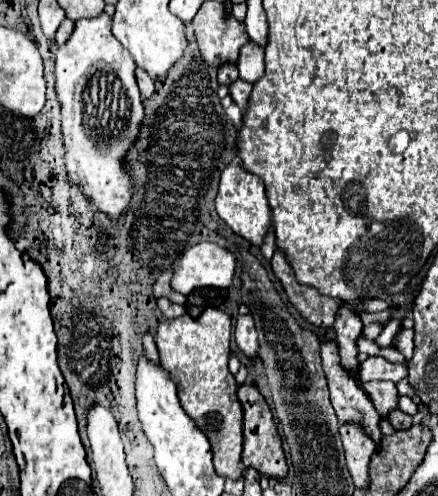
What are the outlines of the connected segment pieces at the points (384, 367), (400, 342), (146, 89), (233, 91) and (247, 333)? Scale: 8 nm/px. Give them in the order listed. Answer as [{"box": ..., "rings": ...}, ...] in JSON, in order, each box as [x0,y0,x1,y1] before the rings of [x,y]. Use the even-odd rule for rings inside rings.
[{"box":[358,356,406,382],"rings":[[[370,356],[360,364],[358,372],[362,382],[376,382],[376,380],[398,382],[406,376],[406,364],[390,364],[382,356]]]},{"box":[396,329,414,360],"rings":[[[403,329],[396,340],[396,347],[406,360],[410,360],[414,354],[414,330]]]},{"box":[136,70,154,100],"rings":[[[136,70],[136,82],[138,82],[138,88],[140,88],[140,94],[142,94],[142,98],[144,100],[148,100],[148,98],[152,98],[152,94],[154,94],[154,82],[152,82],[152,78],[144,72],[144,70]]]},{"box":[230,80,252,114],"rings":[[[236,80],[236,84],[230,86],[230,96],[232,100],[238,104],[238,108],[242,110],[242,114],[248,112],[248,104],[250,104],[250,92],[252,92],[252,84],[244,82],[244,80]]]},{"box":[234,314,258,356],"rings":[[[244,314],[244,316],[236,318],[234,340],[236,340],[238,348],[246,356],[256,356],[256,352],[258,352],[258,338],[256,338],[256,328],[254,328],[254,318],[250,314]]]}]

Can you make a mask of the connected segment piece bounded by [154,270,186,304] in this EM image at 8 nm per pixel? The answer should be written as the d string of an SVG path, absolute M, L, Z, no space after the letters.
M172 270L160 274L160 278L156 280L156 288L154 288L156 298L162 298L162 296L164 296L164 298L168 298L168 300L172 300L172 302L184 304L184 302L186 302L186 296L180 294L180 292L176 292L176 290L170 286L170 280L172 280Z

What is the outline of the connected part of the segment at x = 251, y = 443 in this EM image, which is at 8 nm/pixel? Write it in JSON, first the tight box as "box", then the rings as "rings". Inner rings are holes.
{"box":[238,384,288,478],"rings":[[[242,384],[238,388],[238,398],[244,408],[244,452],[242,452],[242,462],[244,466],[256,468],[262,476],[274,476],[274,478],[284,478],[288,472],[286,466],[286,456],[282,450],[280,434],[276,428],[276,422],[272,418],[272,412],[264,400],[264,396],[258,392],[254,384]]]}

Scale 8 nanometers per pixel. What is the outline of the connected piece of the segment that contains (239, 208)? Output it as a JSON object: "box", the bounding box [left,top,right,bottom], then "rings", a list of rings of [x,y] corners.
{"box":[216,162,272,246],"rings":[[[236,162],[228,164],[220,176],[216,212],[236,234],[240,234],[242,238],[260,246],[266,230],[270,228],[270,218],[272,218],[270,206],[266,200],[266,192],[264,192],[264,182],[256,174],[244,170],[242,164],[236,164]]]}

